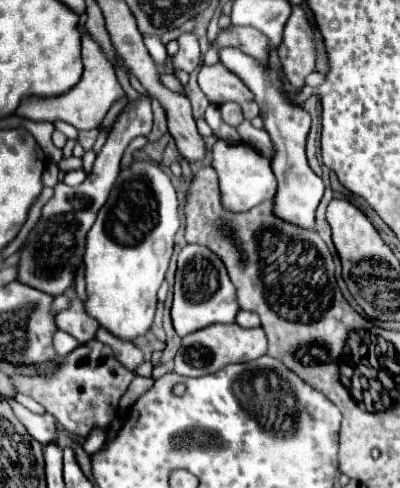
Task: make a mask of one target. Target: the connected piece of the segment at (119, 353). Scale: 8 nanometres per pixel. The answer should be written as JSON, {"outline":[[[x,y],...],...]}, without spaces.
{"outline":[[[102,327],[98,329],[96,339],[102,339],[102,343],[110,345],[112,351],[114,351],[114,357],[126,369],[130,369],[130,371],[136,371],[136,367],[144,361],[144,355],[142,355],[142,351],[136,345],[132,345],[132,343],[120,343],[120,339],[114,339],[108,331],[102,331]]]}

